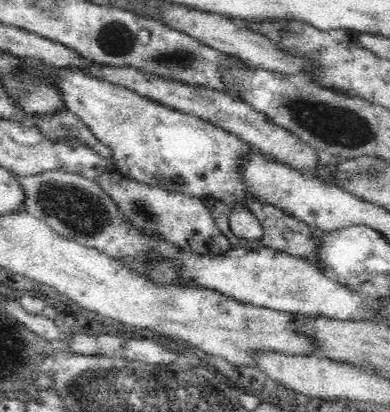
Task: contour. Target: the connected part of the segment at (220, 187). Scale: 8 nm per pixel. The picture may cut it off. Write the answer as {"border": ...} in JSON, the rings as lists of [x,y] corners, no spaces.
{"border":[[[25,59],[25,61],[36,65],[38,70],[54,74],[54,82],[58,84],[58,88],[63,93],[69,111],[77,115],[105,146],[111,148],[113,164],[123,176],[143,184],[157,185],[177,194],[183,193],[203,200],[213,197],[223,201],[229,205],[229,224],[235,235],[243,239],[262,238],[264,229],[261,221],[246,206],[249,198],[258,198],[254,198],[252,192],[246,188],[246,178],[242,175],[242,170],[252,154],[261,153],[258,149],[207,120],[186,112],[169,109],[151,98],[145,98],[107,80],[89,76],[79,69],[56,69],[35,60]]]}

